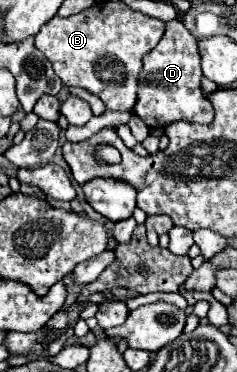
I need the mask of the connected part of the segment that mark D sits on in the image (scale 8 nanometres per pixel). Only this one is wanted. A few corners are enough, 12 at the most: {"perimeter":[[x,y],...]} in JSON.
{"perimeter":[[166,24],[144,56],[134,114],[146,126],[212,124],[196,38]]}

